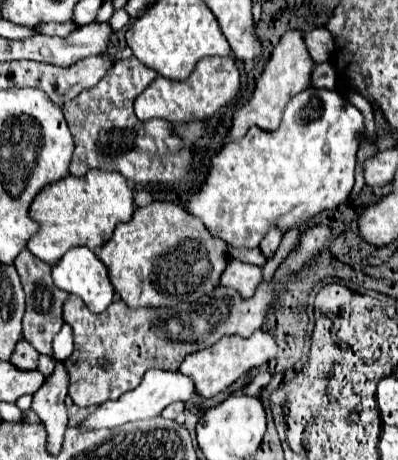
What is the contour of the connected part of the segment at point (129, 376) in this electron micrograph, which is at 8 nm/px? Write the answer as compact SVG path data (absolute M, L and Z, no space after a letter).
M326 225L304 231L298 249L282 261L272 281L258 285L254 297L246 301L240 299L234 289L216 287L194 303L182 303L166 309L130 309L122 299L116 299L106 311L96 315L86 309L80 297L70 295L62 307L64 321L74 333L74 353L66 359L66 371L70 377L68 395L78 407L102 405L104 401L118 399L122 393L138 387L146 369L178 371L188 353L202 351L224 335L250 337L262 327L262 321L272 311L272 301L280 295L280 283L296 277L302 265L318 255L330 239L332 231Z

